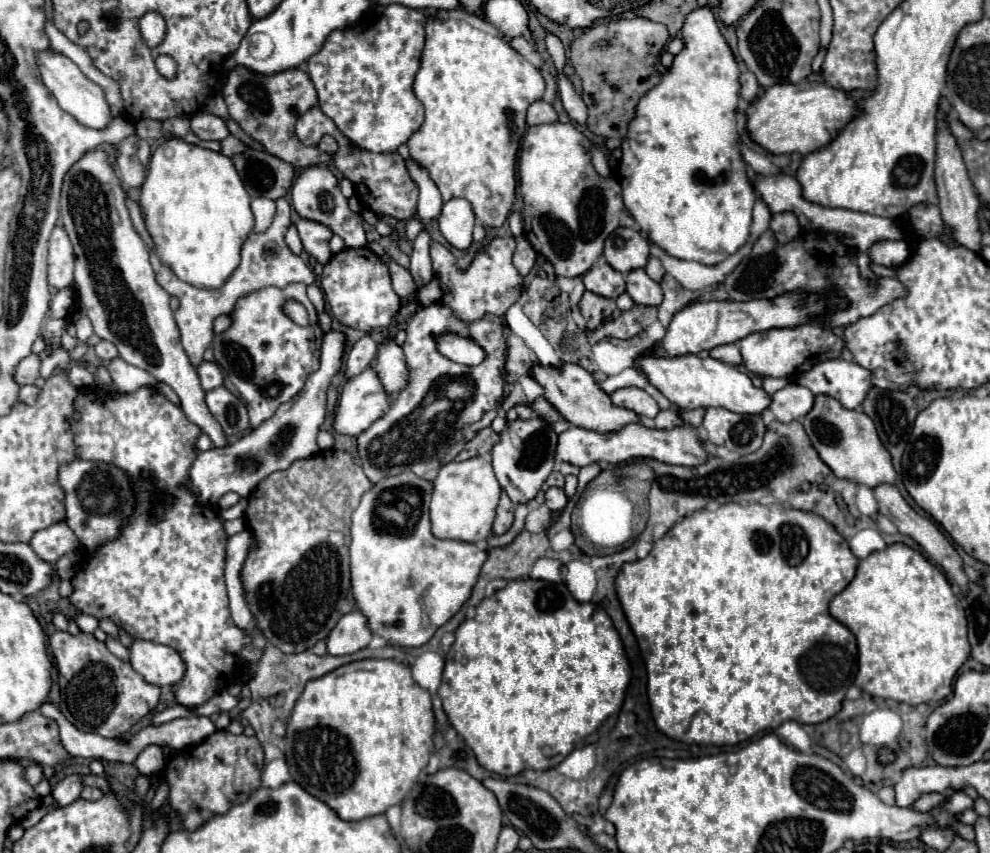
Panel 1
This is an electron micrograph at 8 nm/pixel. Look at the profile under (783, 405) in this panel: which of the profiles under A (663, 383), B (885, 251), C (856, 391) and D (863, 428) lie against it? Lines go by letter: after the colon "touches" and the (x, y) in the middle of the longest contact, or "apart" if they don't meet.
A: touches (770, 403)
B: apart
C: touches (805, 387)
D: touches (810, 409)

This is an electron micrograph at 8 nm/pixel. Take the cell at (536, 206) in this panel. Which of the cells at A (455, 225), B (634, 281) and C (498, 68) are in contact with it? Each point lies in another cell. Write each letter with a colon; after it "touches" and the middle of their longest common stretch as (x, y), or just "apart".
A: apart
B: apart
C: touches (517, 164)

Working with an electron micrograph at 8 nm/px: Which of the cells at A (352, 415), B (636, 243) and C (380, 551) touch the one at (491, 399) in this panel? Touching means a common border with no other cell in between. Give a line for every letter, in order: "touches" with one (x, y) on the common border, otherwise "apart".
A: touches (379, 418)
B: apart
C: touches (403, 471)

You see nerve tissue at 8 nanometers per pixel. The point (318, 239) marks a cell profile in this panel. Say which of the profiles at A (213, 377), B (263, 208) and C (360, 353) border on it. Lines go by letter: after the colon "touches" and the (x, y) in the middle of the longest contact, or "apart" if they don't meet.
A: apart
B: apart
C: apart

